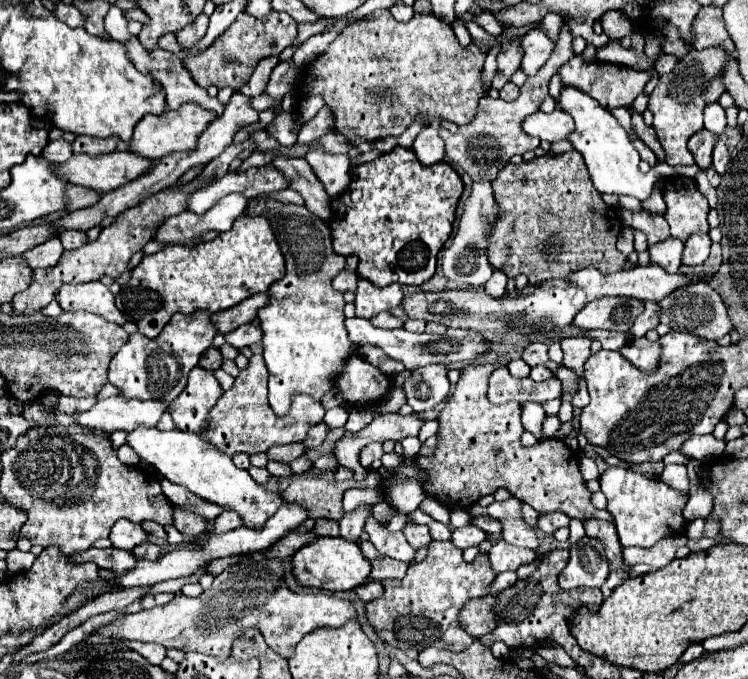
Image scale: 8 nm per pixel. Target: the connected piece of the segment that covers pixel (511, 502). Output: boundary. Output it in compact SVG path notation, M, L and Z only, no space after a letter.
M513 496L503 502L493 502L491 506L482 508L478 503L471 506L470 513L472 516L486 516L497 518L503 526L503 540L521 548L531 548L537 550L539 540L535 536L535 530L525 522L521 516L521 502L517 502Z

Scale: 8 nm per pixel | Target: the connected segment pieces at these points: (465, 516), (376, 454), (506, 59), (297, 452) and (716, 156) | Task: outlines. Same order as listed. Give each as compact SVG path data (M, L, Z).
M453 509L450 512L450 524L455 528L471 523L471 515L464 509Z
M373 442L373 444L369 444L369 446L365 446L365 448L361 450L359 462L361 462L363 468L369 468L371 462L373 462L373 460L379 460L381 456L383 456L383 448L381 448L381 444L379 444L379 442Z
M517 40L505 42L501 54L497 56L497 64L499 64L499 66L497 66L497 74L505 76L505 78L509 80L511 74L519 70L521 56L523 56L523 52L521 52L521 44L519 44Z
M295 442L295 444L287 444L287 446L273 446L273 448L269 448L267 456L269 456L269 460L279 460L279 462L289 464L291 460L303 456L305 452L307 452L305 444L303 442Z
M719 138L715 148L713 148L713 168L723 174L727 170L727 162L729 162L729 154L727 154L727 146L725 142Z

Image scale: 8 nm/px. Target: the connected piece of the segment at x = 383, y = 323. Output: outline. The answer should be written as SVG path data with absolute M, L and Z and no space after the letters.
M381 312L381 314L377 314L377 316L371 320L371 324L381 326L381 328L399 328L399 326L403 326L403 320L399 320L399 318L393 316L391 312Z

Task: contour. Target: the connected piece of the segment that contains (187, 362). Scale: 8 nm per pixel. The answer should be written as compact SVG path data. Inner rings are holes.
M197 310L195 314L173 314L157 338L147 338L139 332L131 334L109 366L109 382L119 386L121 396L139 400L175 400L187 386L189 372L197 366L203 350L207 350L217 334L211 314Z

